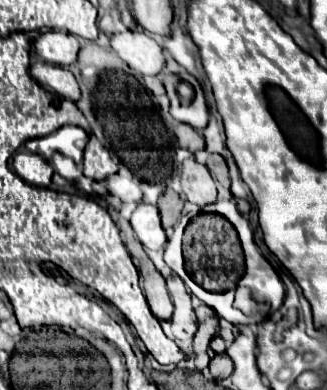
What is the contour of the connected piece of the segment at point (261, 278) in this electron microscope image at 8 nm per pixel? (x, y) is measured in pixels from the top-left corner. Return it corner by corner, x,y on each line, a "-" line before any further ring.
231,200
209,204
205,210
221,212
237,228
245,259
245,272
241,278
241,286
245,286
253,292
255,302
269,304
269,310
275,312
283,304
285,286
283,286
279,274
273,270
273,266
267,262
267,258
263,258
263,254
255,246
249,222
239,214
235,202
231,202

